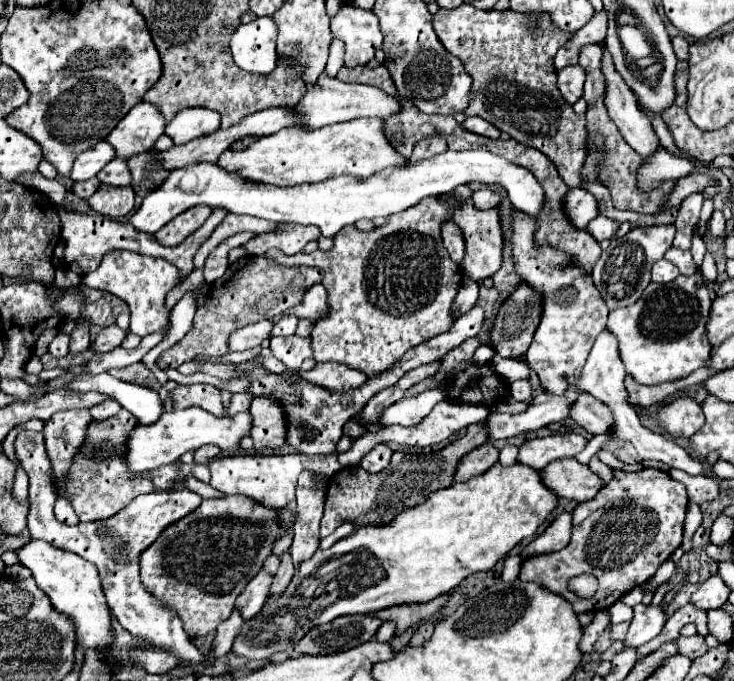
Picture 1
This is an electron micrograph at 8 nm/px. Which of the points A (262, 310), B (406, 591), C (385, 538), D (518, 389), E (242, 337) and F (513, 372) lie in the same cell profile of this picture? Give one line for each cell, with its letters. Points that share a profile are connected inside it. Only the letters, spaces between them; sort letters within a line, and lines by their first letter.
A
B C
D
E
F

